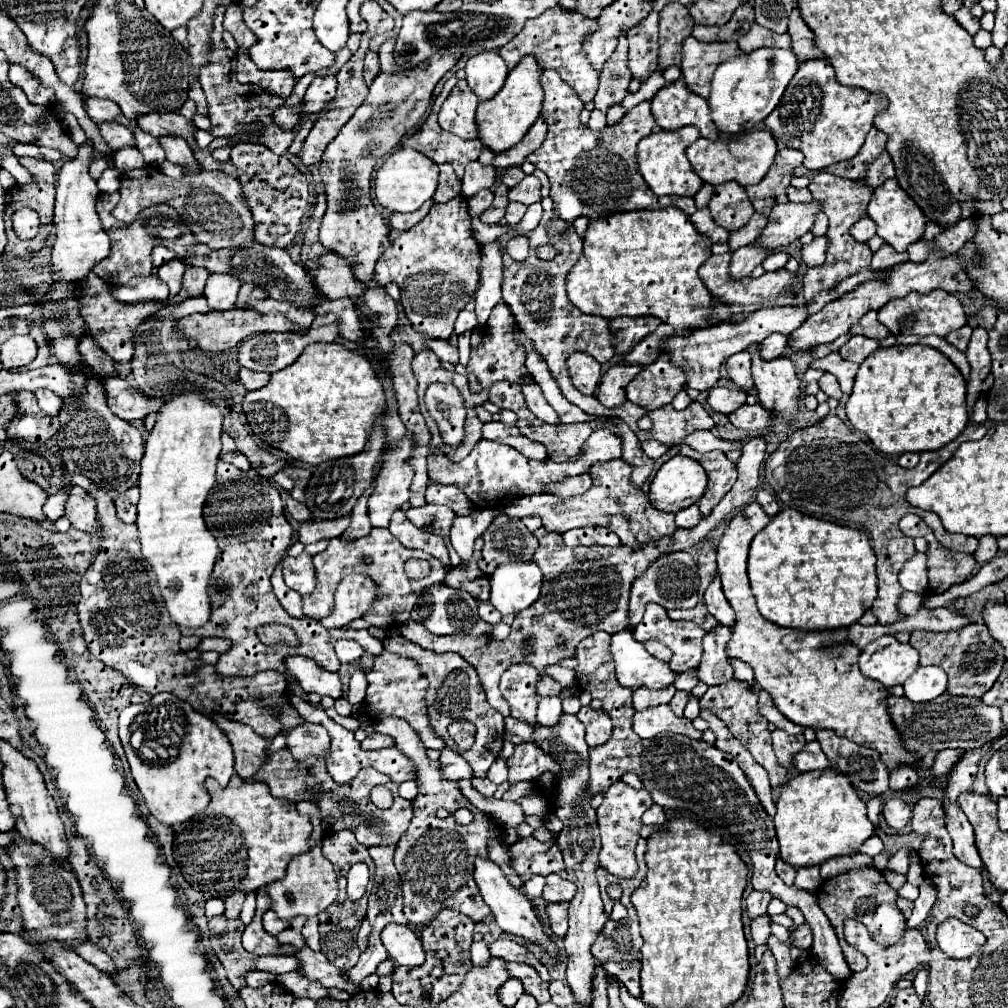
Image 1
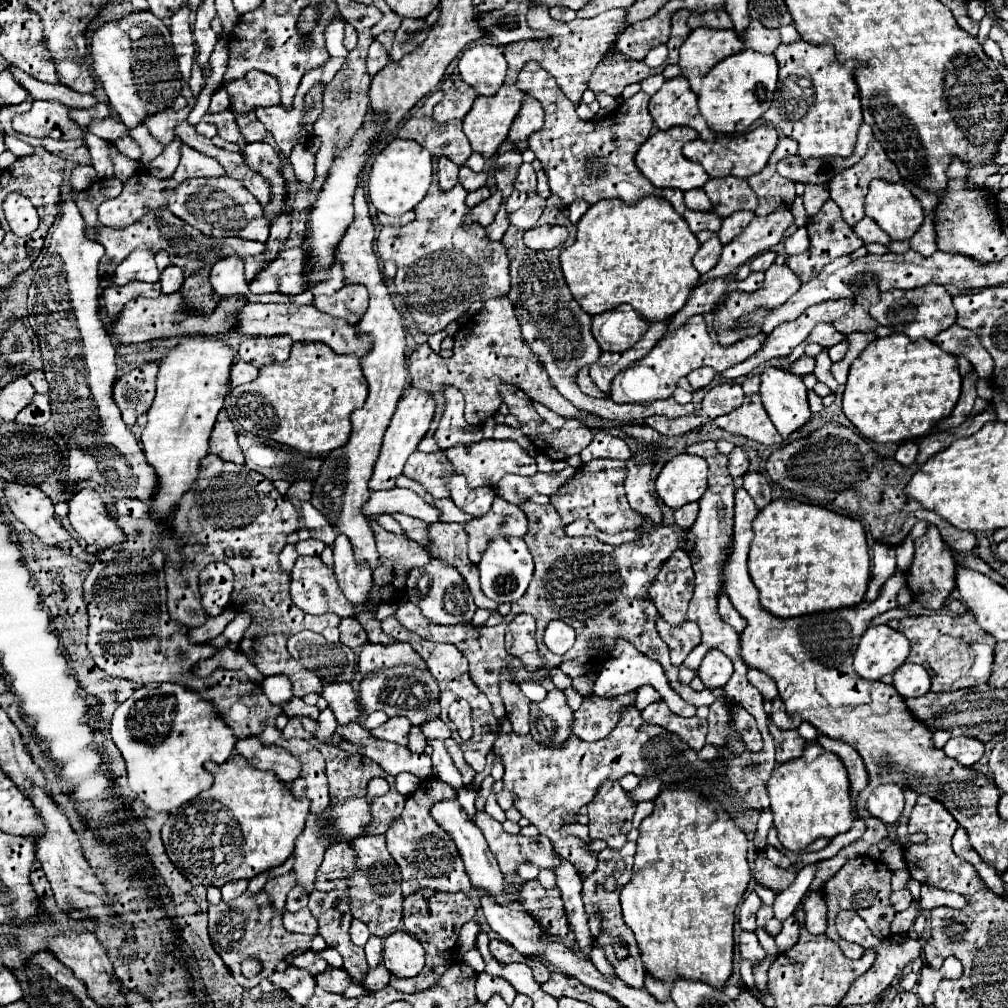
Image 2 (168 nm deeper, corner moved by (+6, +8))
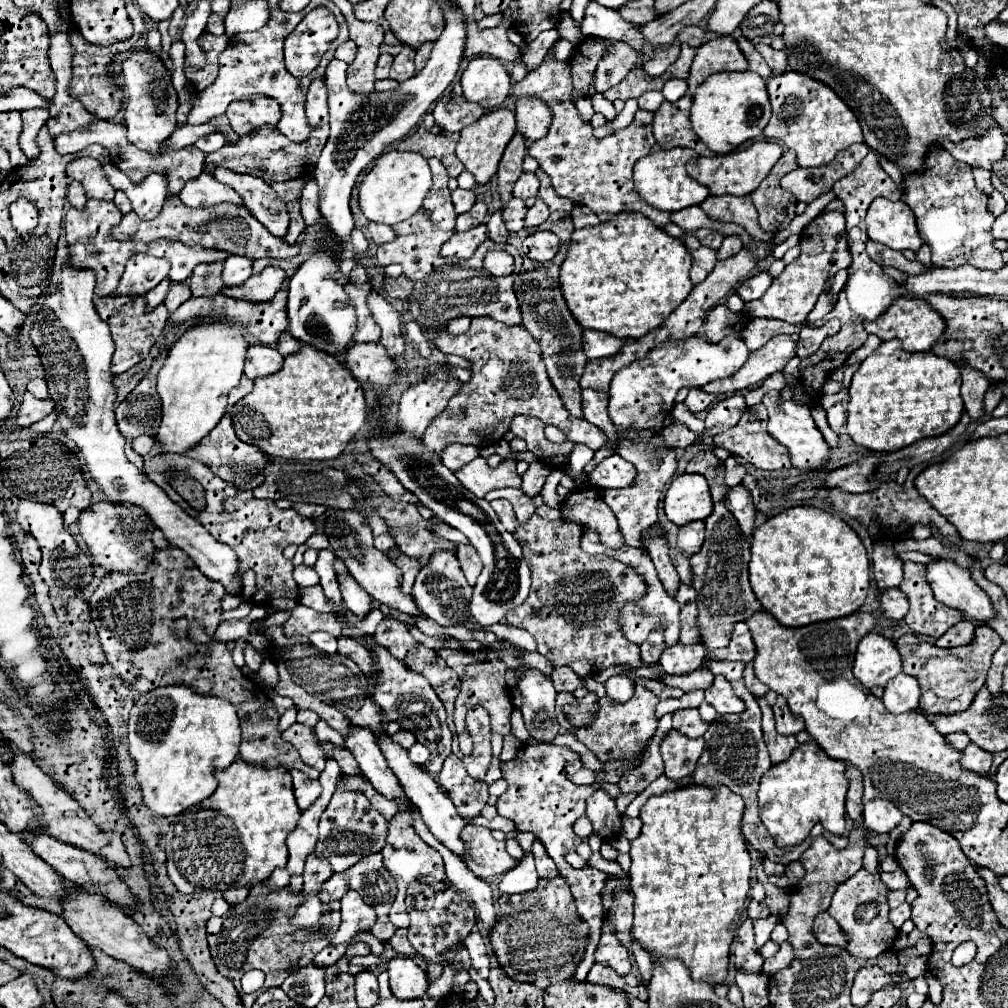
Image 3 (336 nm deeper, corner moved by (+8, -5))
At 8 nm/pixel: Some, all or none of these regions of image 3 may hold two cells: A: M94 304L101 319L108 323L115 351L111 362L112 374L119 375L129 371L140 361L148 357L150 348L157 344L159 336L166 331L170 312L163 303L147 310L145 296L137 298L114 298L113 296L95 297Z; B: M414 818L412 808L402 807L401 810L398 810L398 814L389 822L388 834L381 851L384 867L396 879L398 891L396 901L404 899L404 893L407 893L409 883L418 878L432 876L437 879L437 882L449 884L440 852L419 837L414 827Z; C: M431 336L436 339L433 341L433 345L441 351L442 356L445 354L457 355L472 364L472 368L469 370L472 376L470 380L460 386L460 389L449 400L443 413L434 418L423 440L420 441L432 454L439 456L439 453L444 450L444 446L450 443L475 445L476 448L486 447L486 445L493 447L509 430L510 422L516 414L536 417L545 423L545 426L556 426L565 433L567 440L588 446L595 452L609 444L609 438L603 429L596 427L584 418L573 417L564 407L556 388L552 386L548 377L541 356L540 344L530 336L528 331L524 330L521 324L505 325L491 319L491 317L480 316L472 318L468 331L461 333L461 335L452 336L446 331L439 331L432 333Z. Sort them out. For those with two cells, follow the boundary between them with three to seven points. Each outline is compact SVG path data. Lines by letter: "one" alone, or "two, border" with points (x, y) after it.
A: one
B: one
C: one

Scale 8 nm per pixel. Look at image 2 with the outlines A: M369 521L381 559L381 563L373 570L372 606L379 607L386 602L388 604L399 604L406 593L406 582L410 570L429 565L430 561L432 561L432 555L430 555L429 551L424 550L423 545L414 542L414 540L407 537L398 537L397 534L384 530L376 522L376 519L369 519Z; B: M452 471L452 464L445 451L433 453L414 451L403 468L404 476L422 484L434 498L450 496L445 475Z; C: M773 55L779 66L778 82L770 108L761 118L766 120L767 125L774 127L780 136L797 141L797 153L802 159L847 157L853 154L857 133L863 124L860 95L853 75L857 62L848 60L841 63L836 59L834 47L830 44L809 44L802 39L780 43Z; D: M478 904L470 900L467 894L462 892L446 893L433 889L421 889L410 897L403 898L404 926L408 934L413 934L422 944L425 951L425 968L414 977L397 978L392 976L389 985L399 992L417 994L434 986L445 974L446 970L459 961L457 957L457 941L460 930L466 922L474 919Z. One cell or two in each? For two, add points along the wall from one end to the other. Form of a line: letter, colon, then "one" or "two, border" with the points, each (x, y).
A: one
B: one
C: one
D: one

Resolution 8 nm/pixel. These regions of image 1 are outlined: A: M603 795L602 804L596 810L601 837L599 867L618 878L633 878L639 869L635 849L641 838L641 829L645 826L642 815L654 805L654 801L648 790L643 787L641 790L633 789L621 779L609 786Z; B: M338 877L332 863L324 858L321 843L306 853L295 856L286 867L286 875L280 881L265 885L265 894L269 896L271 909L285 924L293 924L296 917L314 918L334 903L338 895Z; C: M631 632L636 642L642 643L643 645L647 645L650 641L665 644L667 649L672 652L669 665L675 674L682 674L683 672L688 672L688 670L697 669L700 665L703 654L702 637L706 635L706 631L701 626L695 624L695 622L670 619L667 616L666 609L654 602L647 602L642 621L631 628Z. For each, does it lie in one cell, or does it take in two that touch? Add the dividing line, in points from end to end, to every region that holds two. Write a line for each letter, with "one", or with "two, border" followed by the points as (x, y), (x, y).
A: one
B: one
C: one

